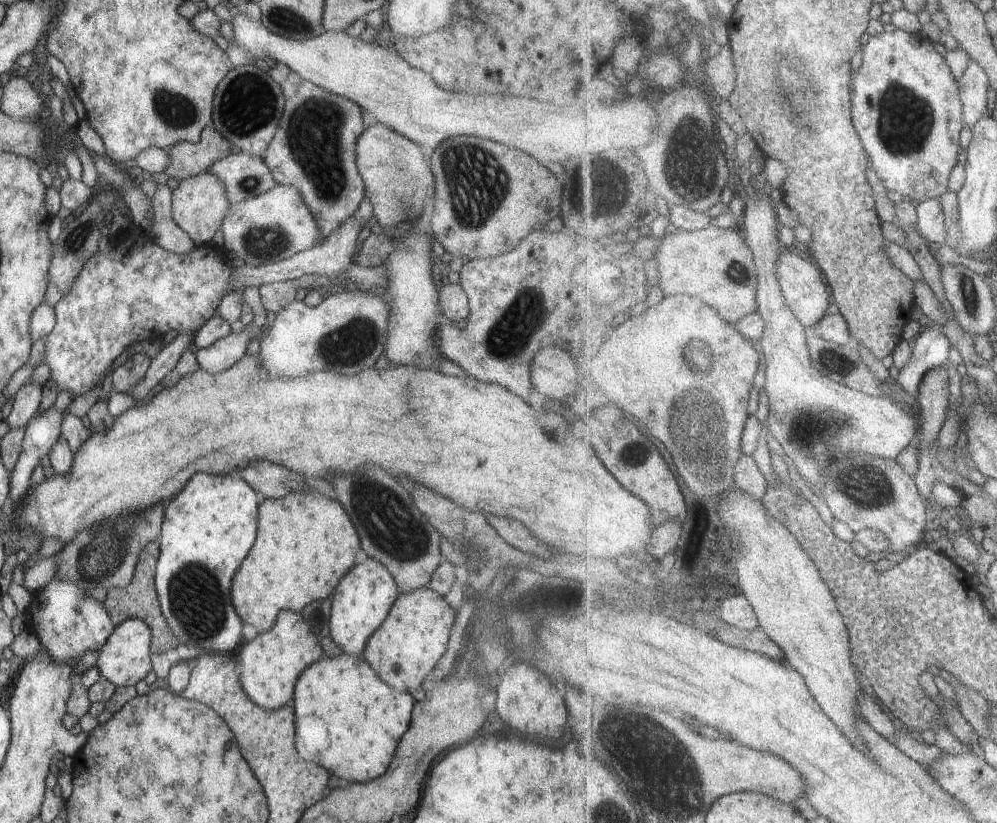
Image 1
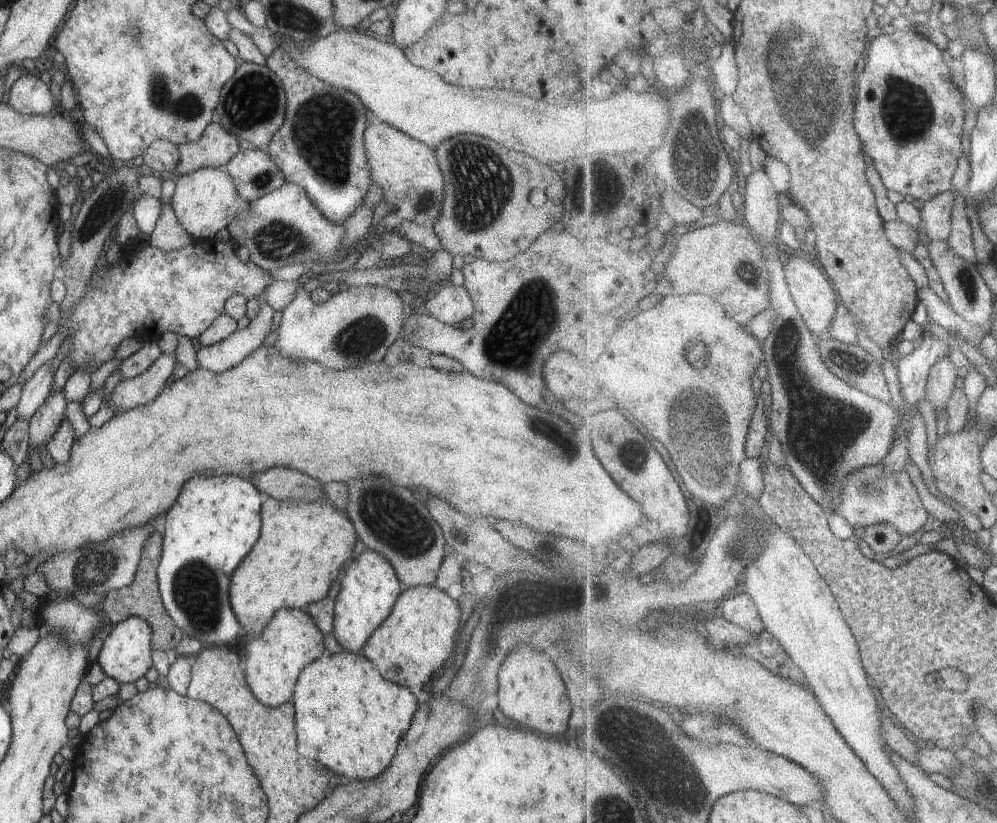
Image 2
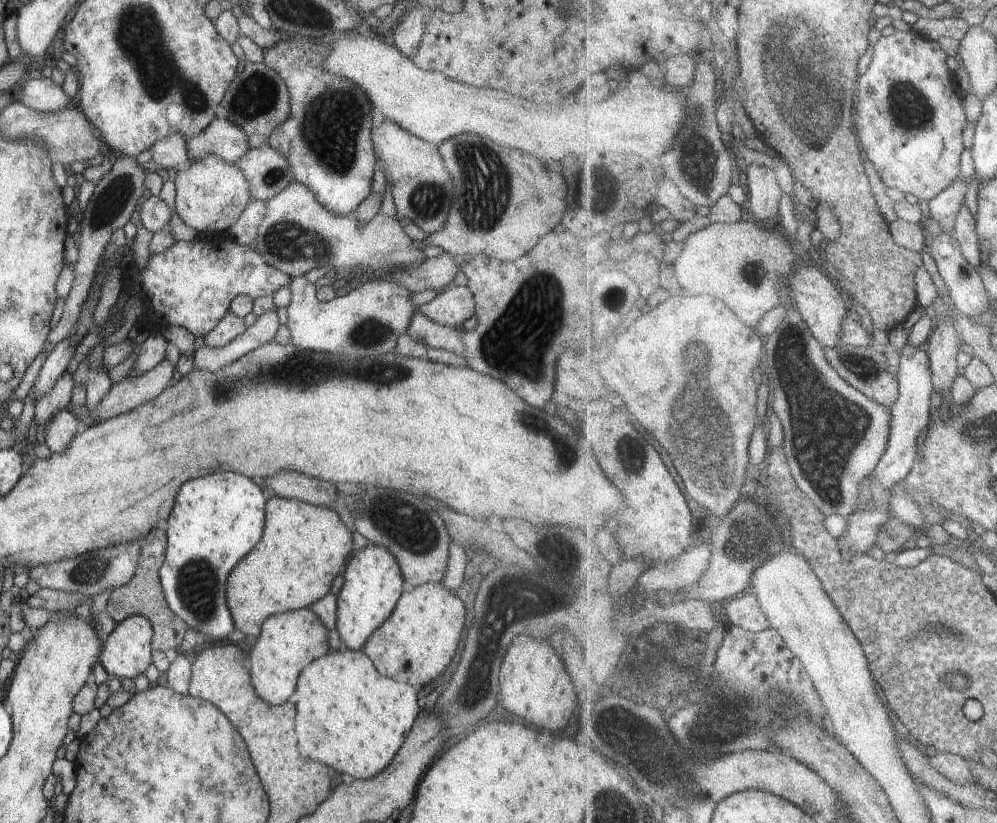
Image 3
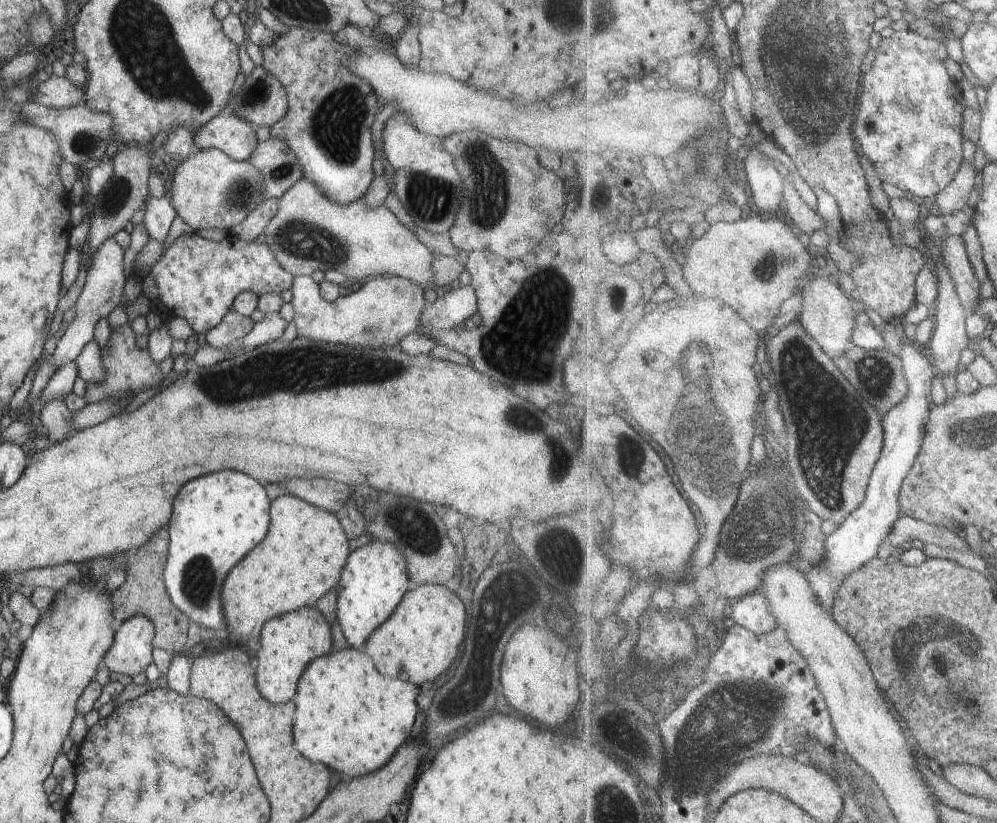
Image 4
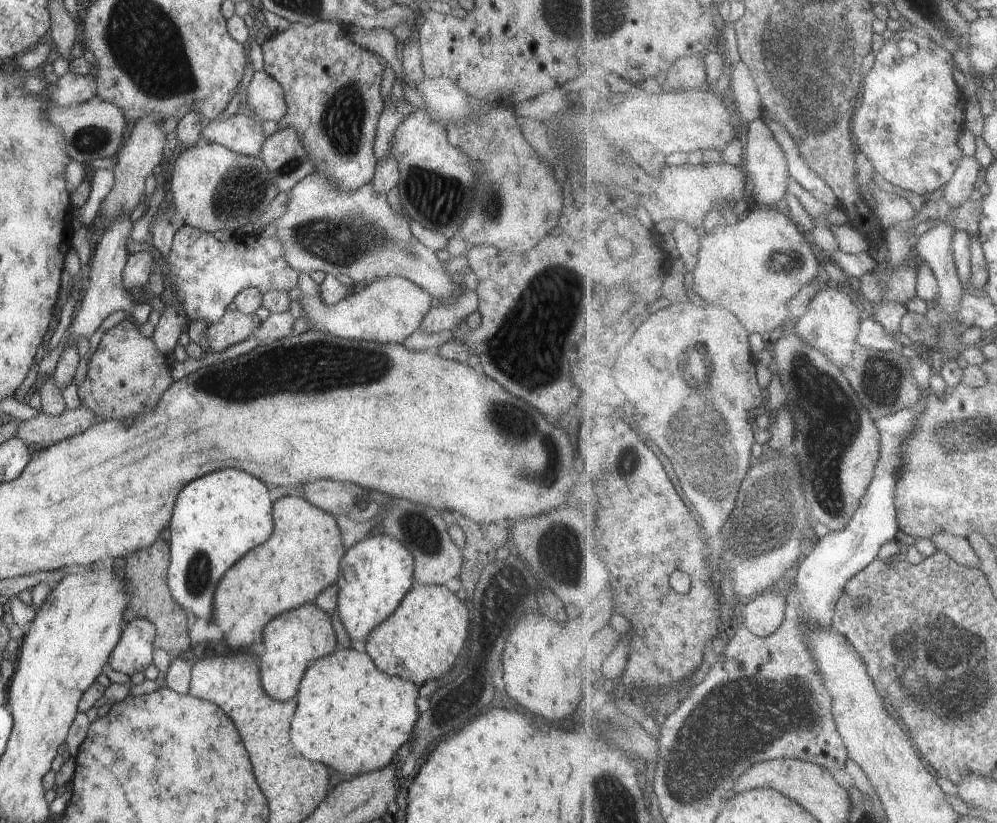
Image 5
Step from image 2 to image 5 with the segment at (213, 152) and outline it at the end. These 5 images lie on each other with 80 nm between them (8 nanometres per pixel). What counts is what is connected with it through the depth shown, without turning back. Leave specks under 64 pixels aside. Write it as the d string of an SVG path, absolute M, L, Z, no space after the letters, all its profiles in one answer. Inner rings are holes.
M237 112L225 120L217 117L206 122L201 128L200 138L223 145L232 153L255 156L260 154L265 140L260 123Z

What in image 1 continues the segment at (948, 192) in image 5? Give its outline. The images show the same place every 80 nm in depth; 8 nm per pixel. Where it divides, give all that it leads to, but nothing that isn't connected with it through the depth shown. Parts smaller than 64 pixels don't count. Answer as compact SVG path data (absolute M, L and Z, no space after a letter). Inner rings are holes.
M940 198L922 201L918 206L918 219L915 224L919 234L929 244L937 247L948 243L946 212Z

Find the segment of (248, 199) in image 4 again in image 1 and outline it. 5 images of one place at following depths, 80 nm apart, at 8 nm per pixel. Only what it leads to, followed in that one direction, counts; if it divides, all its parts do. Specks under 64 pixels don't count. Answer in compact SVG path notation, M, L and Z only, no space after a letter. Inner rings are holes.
M203 171L178 180L178 186L171 191L171 216L178 228L193 241L194 246L210 244L211 237L220 228L230 203L225 187L213 173Z

